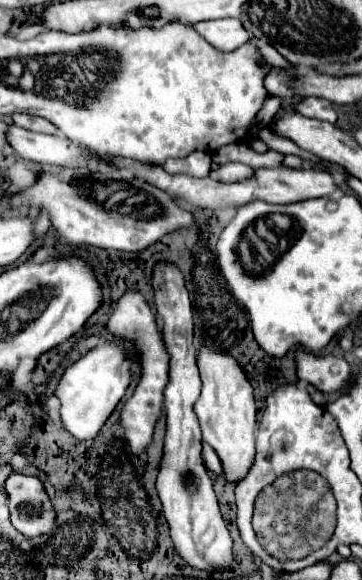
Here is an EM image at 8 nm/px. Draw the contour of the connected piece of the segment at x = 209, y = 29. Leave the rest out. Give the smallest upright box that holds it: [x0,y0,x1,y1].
[194,19,250,51]

